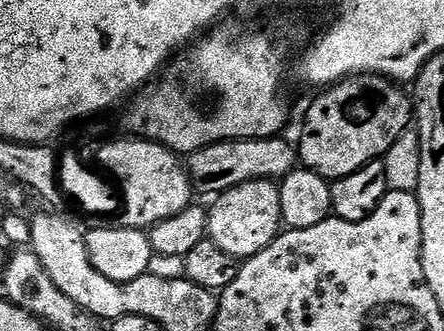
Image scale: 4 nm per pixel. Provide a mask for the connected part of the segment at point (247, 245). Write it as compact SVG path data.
M276 180L248 181L226 189L223 193L216 194L213 206L208 206L209 232L208 240L215 243L215 247L223 247L227 255L238 259L248 259L263 251L282 232L281 204L279 203L279 185Z

